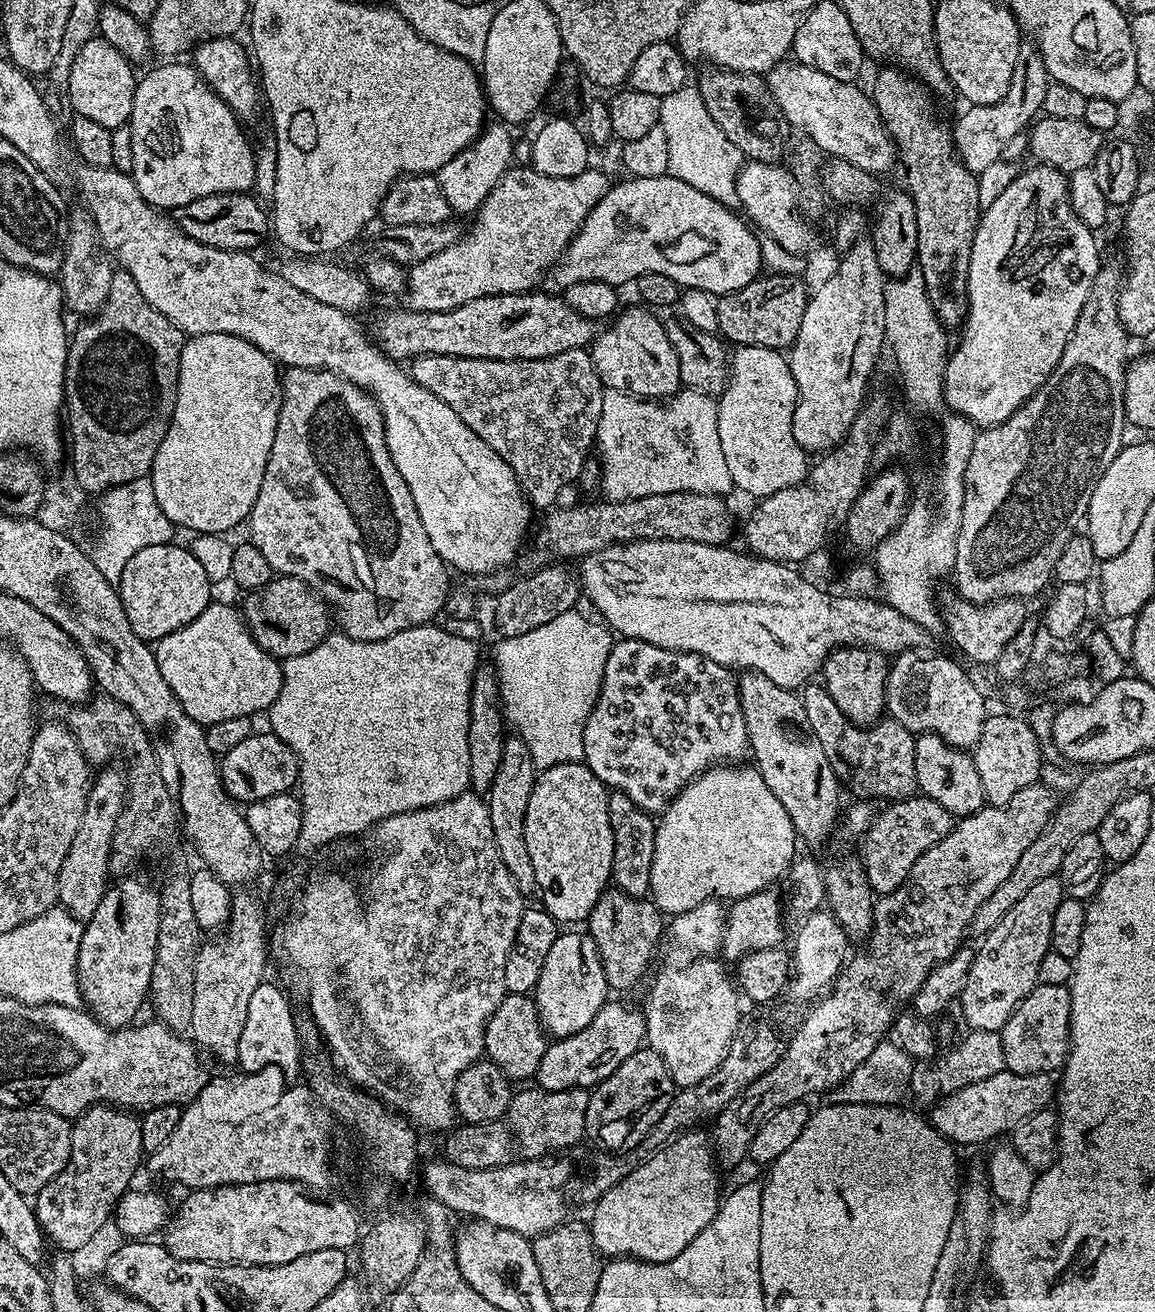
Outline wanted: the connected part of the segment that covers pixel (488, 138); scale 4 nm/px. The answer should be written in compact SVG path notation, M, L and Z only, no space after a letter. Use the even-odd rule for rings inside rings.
M489 123L469 148L463 148L454 158L450 158L450 162L446 162L446 166L442 166L439 172L435 173L438 186L453 213L477 212L490 190L494 190L494 186L504 177L513 161L520 166L531 165L531 139L520 140L512 148L512 136L508 133L511 131L503 123L495 123Z

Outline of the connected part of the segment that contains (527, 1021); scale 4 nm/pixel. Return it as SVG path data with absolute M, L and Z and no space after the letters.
M508 992L486 1022L484 1056L493 1064L497 1064L509 1081L531 1081L538 1070L538 1062L542 1062L542 1054L546 1054L549 1043L549 1037L538 1018L535 999L531 995Z

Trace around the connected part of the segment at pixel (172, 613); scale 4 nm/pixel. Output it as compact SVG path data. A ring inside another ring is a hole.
M177 544L146 546L134 554L122 570L118 583L120 601L126 610L130 630L146 642L166 638L166 634L174 634L174 630L194 622L214 600L214 583L202 570L201 563L187 547L179 548Z

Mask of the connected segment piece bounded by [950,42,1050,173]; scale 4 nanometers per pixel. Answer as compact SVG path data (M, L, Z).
M1021 43L1018 62L1014 62L1014 75L1010 77L1010 90L993 104L974 104L965 107L965 112L951 125L952 147L966 166L966 170L979 173L1001 158L1006 142L1023 133L1032 121L1041 115L1043 100L1050 83L1042 54L1035 43Z

